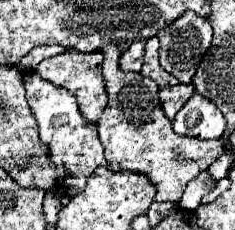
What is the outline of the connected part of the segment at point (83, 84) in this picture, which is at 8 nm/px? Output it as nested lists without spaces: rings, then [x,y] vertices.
[[[65,50],[63,54],[55,56],[55,58],[47,58],[43,60],[35,70],[41,78],[67,88],[71,94],[77,96],[79,100],[79,110],[81,114],[89,120],[89,122],[97,122],[99,116],[103,114],[105,106],[107,106],[107,92],[105,92],[105,80],[101,74],[101,64],[103,64],[103,54],[101,52],[91,52],[91,54],[83,54],[77,50]]]

